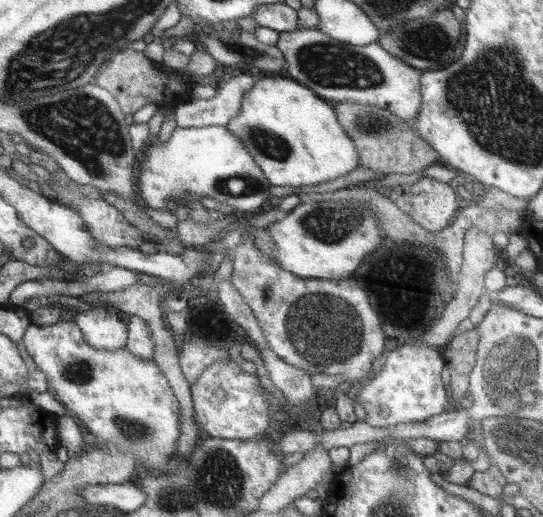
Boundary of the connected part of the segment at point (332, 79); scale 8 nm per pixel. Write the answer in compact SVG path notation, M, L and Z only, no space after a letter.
M313 27L280 32L276 46L281 50L281 53L284 53L288 64L287 71L291 78L301 82L301 85L307 86L324 100L336 102L353 100L362 104L376 105L383 110L392 111L404 120L416 117L423 107L423 95L420 91L420 79L423 71L409 65L408 62L404 62L396 54L389 53L384 47L377 45L377 42L357 47L357 45L337 41Z

